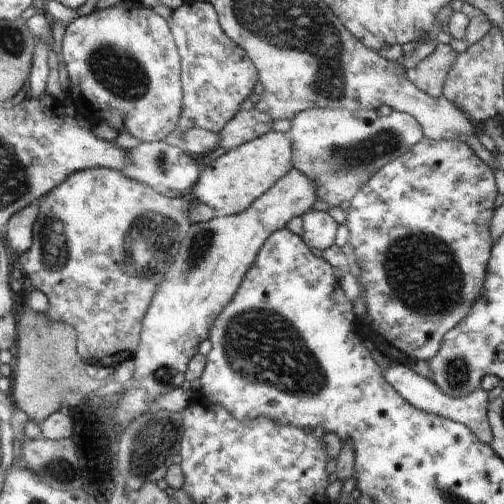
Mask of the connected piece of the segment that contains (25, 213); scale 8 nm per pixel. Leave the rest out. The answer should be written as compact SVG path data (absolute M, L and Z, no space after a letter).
M41 200L16 212L7 222L9 243L19 255L26 252L33 243L33 226L38 216Z

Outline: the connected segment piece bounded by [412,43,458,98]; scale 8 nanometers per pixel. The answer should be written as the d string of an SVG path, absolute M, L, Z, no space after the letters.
M440 43L432 54L416 65L413 71L413 83L432 98L438 98L443 94L444 81L457 54L450 43Z

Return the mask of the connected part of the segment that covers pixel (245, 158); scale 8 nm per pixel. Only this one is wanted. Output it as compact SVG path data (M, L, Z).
M267 132L212 160L201 172L192 190L200 202L219 210L220 214L237 215L272 188L291 169L292 145L288 132Z

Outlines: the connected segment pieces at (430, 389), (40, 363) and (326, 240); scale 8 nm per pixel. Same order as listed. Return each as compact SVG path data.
M395 360L393 365L383 369L383 377L386 379L386 382L412 406L419 408L421 411L466 425L466 428L469 428L482 442L486 444L492 442L493 434L488 420L488 393L482 387L476 387L473 393L465 397L451 397L445 395L444 392L433 384L432 380L418 375L418 373L410 369L406 362L402 360Z
M27 308L17 321L17 342L15 344L15 361L13 369L16 380L10 390L10 396L18 411L24 411L28 418L40 423L60 409L76 408L76 405L88 393L94 391L95 382L92 376L88 376L88 361L79 355L78 333L71 324L54 322L44 313Z
M310 211L304 213L303 241L310 247L316 247L320 250L333 248L336 231L339 224L330 216L328 211Z

